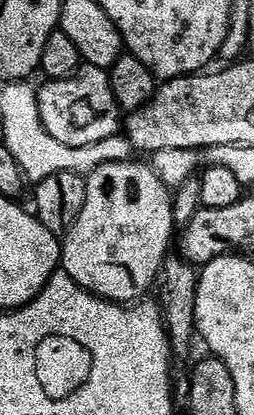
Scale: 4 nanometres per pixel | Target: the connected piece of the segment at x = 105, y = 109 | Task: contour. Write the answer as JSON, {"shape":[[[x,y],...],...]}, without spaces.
{"shape":[[[83,66],[75,75],[68,76],[65,80],[47,79],[45,83],[43,88],[37,89],[40,118],[44,122],[44,130],[48,130],[48,134],[52,134],[56,142],[83,148],[96,142],[104,142],[104,138],[119,135],[120,109],[112,94],[107,69]]]}

